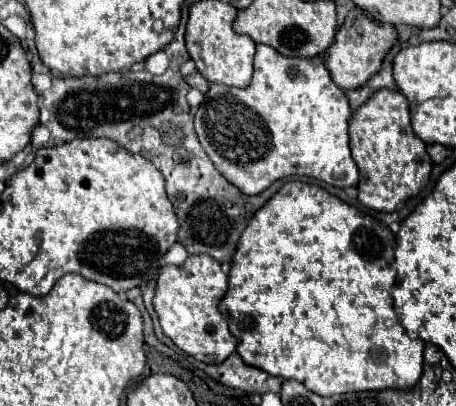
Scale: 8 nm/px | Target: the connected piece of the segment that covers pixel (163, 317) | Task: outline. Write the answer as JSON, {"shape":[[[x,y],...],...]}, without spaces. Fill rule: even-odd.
{"shape":[[[189,255],[183,265],[165,265],[161,269],[161,275],[157,279],[157,293],[153,299],[161,329],[177,347],[181,347],[185,353],[189,353],[197,361],[221,363],[237,349],[239,341],[237,341],[237,337],[231,335],[227,319],[219,311],[219,303],[225,297],[227,289],[229,289],[227,275],[223,273],[219,261],[213,261],[213,257],[209,257],[209,255]]]}

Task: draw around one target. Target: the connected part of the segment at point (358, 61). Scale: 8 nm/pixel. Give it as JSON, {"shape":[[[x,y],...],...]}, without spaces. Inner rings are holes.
{"shape":[[[347,15],[345,23],[337,31],[335,43],[323,55],[325,65],[327,65],[335,85],[341,87],[343,91],[363,87],[373,75],[379,73],[385,55],[391,51],[393,45],[397,45],[397,39],[399,39],[399,35],[393,25],[381,25],[373,19],[369,19],[367,15],[361,15],[349,23],[349,15]]]}

